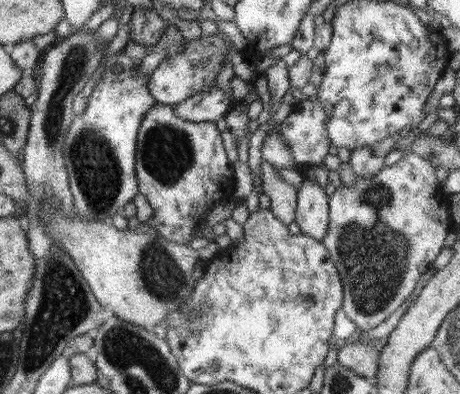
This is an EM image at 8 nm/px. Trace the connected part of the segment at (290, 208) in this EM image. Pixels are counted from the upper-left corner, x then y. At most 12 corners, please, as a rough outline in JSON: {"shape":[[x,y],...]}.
{"shape":[[265,160],[263,193],[282,224],[295,220],[297,190]]}

